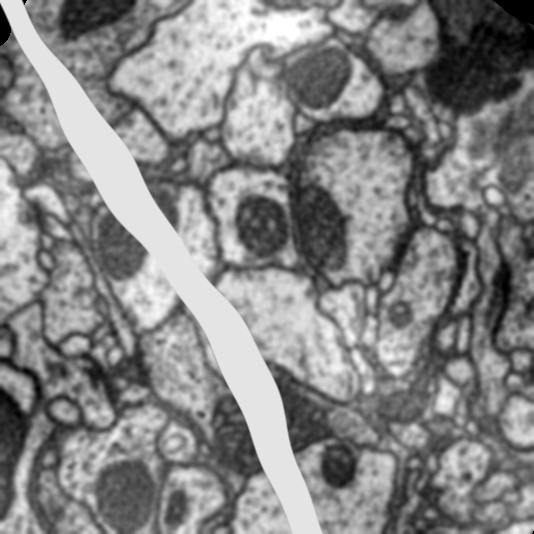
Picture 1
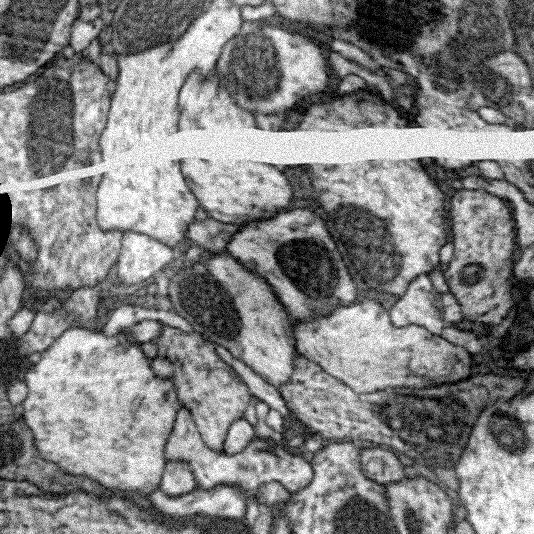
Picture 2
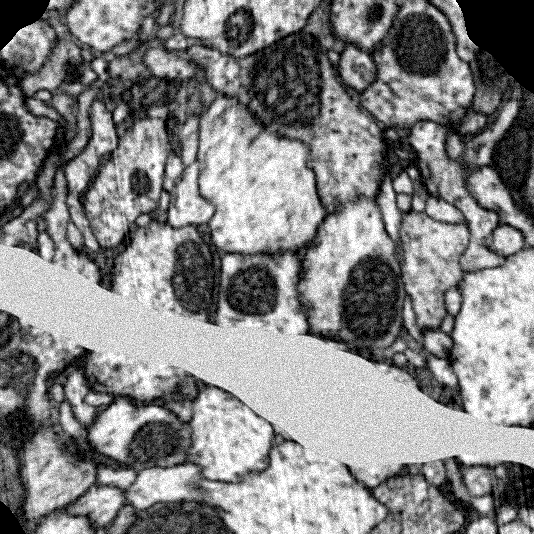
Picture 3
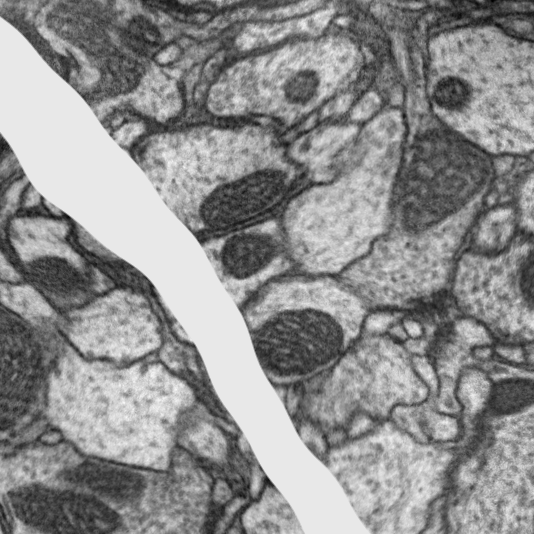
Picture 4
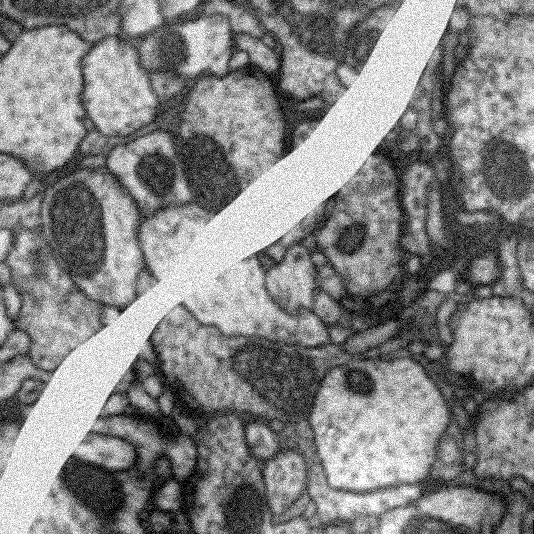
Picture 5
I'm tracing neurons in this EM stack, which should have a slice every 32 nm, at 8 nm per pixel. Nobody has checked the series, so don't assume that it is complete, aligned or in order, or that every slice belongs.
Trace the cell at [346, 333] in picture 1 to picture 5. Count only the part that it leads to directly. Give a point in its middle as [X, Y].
[294, 282]

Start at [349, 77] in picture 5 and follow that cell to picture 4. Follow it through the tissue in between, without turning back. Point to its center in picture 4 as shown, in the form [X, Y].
[165, 55]

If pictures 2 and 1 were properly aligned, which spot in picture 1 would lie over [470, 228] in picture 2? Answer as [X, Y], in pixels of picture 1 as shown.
[418, 268]

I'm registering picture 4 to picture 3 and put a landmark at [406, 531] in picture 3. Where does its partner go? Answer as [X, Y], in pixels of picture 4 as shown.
[158, 497]

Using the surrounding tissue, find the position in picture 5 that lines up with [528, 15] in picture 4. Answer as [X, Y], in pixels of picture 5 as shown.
[462, 454]

